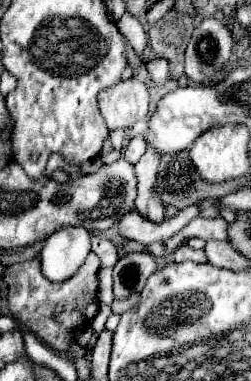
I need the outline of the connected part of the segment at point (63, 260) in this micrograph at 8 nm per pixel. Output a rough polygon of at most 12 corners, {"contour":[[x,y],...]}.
{"contour":[[61,227],[45,239],[43,275],[73,277],[91,251],[91,233]]}

